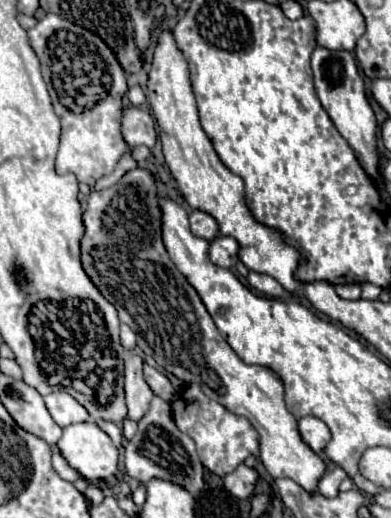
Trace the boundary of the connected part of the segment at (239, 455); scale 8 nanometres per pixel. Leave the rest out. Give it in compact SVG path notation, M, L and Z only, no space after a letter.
M190 384L182 392L178 392L176 400L172 402L174 422L176 426L188 434L196 442L196 450L200 456L200 462L216 476L228 474L234 470L234 466L242 464L248 456L260 456L260 438L258 432L250 426L250 422L242 416L232 414L216 400L208 398L198 384Z

